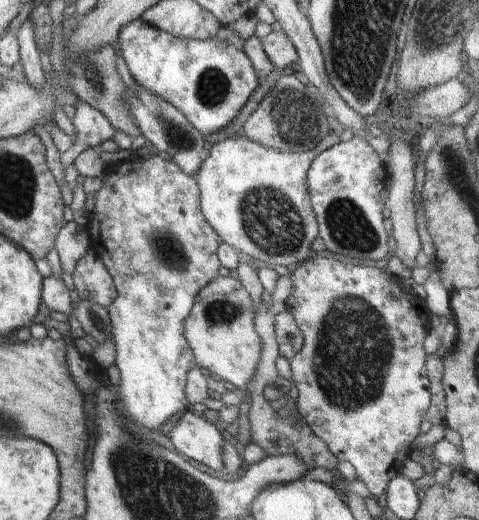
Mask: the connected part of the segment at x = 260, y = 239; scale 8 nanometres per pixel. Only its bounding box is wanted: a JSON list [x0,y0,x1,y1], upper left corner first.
[196,135,319,270]

